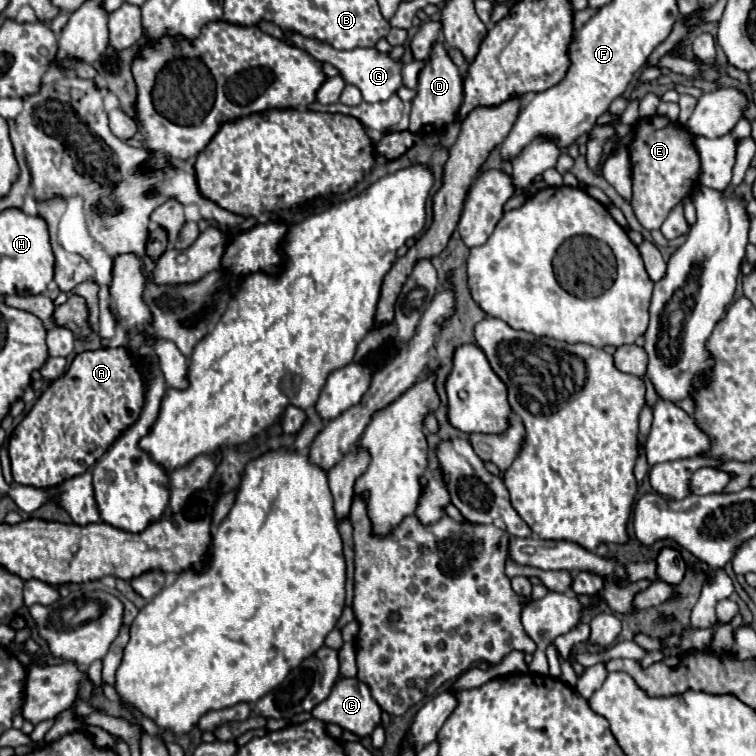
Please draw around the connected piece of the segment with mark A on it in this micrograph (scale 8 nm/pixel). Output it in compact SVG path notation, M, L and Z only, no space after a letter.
M126 348L82 352L68 372L54 380L34 408L14 428L8 442L16 484L48 488L84 474L140 416L144 404L142 366Z

